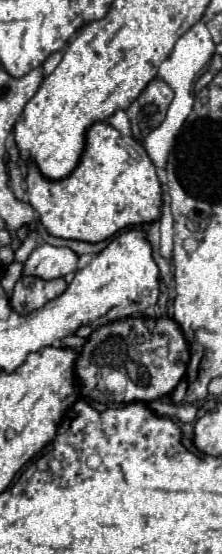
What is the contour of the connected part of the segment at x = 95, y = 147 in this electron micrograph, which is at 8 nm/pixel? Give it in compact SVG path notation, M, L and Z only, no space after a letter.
M94 123L88 129L86 149L80 157L80 165L66 179L60 179L60 181L44 179L40 171L32 163L28 163L28 203L38 211L40 221L44 223L50 235L62 237L62 239L98 243L122 231L124 227L154 223L160 217L162 187L158 181L154 163L150 161L140 141L136 141L130 135L122 135L108 123Z

